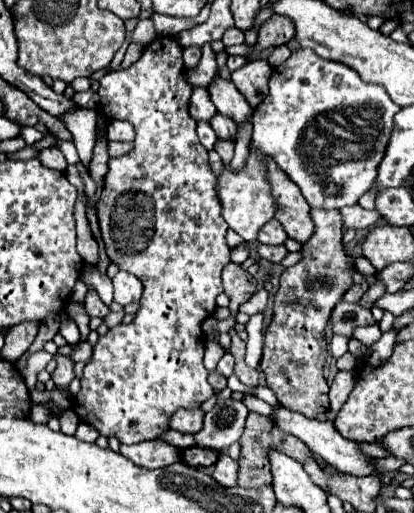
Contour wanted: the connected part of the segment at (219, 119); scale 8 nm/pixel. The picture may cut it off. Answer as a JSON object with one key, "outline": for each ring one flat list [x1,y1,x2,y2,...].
{"outline":[[217,114,217,116,213,116,211,126,213,126,213,130,215,130,215,134,217,134,219,140,233,140,233,142,235,142,237,126,235,126,233,120,229,120,229,118]]}

